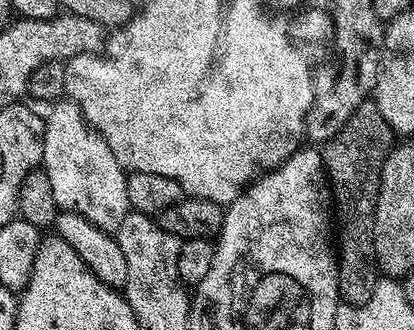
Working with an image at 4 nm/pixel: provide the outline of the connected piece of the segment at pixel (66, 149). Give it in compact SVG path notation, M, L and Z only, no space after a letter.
M61 98L51 105L44 120L44 159L42 171L50 178L57 209L82 214L94 226L115 233L116 227L126 218L126 170L114 158L114 150L84 120L82 110L67 98Z

